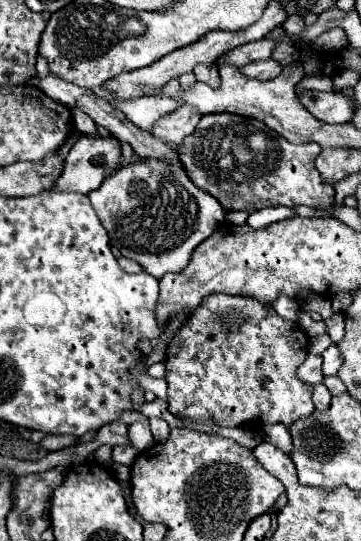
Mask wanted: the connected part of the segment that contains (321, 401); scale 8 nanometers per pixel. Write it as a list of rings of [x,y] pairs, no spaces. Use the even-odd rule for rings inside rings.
[[[316,384],[316,386],[314,386],[312,400],[314,400],[314,406],[316,406],[316,410],[324,412],[324,410],[330,406],[330,398],[332,398],[332,394],[328,392],[328,388],[326,388],[324,384]]]

